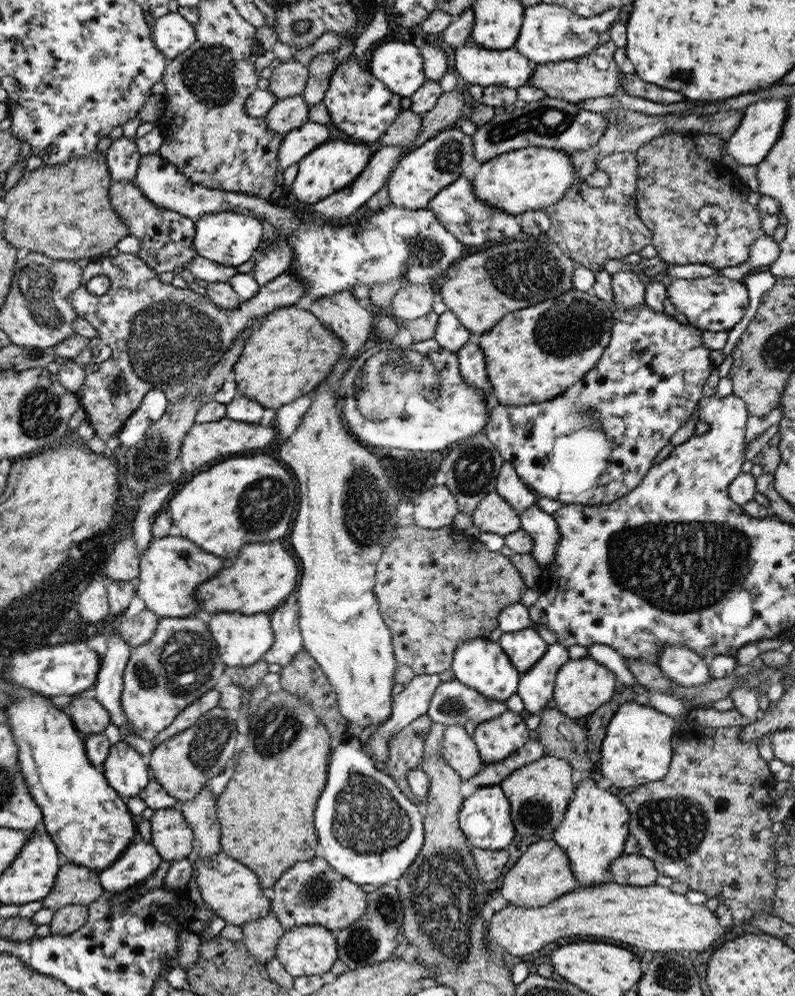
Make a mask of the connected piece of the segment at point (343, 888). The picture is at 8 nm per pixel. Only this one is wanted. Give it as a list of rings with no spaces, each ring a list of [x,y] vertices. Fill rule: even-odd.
[[[321,856],[300,861],[274,883],[271,911],[277,916],[285,931],[304,925],[324,925],[334,931],[349,928],[368,911],[367,893],[360,884],[336,872]]]

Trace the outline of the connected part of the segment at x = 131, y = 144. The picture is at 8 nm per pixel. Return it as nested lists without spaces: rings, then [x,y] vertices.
[[[122,136],[112,141],[106,155],[112,182],[134,180],[141,158],[137,152],[136,138]]]

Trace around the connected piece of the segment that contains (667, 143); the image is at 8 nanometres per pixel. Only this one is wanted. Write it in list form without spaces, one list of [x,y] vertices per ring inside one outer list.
[[[666,132],[663,136],[653,138],[651,142],[644,144],[638,151],[634,153],[637,156],[638,164],[638,180],[636,180],[636,192],[637,196],[637,213],[640,217],[640,221],[646,225],[650,230],[652,230],[652,245],[657,250],[657,255],[660,257],[662,262],[670,263],[673,265],[684,265],[684,264],[706,264],[712,266],[713,268],[724,269],[728,267],[739,266],[744,262],[748,261],[750,257],[750,245],[756,242],[756,238],[760,237],[760,232],[763,232],[761,228],[761,222],[764,220],[764,217],[757,210],[756,206],[752,206],[749,202],[746,202],[746,194],[742,194],[742,186],[748,188],[742,179],[738,178],[736,171],[732,172],[732,176],[736,176],[736,182],[730,182],[728,184],[728,217],[718,226],[708,225],[702,222],[698,217],[698,212],[700,211],[700,206],[712,205],[712,200],[710,198],[722,198],[722,190],[720,190],[720,180],[714,180],[714,176],[720,176],[720,172],[716,172],[716,166],[714,162],[704,159],[702,155],[697,152],[695,148],[695,141],[692,136],[687,134],[680,134],[677,132]]]

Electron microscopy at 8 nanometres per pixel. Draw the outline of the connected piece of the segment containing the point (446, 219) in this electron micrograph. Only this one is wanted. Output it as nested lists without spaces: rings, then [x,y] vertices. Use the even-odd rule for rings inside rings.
[[[463,176],[454,180],[450,186],[443,188],[430,202],[428,209],[440,220],[440,224],[448,232],[452,232],[464,245],[480,246],[488,240],[501,240],[507,236],[514,239],[521,231],[514,214],[498,211],[477,200],[472,180]]]

